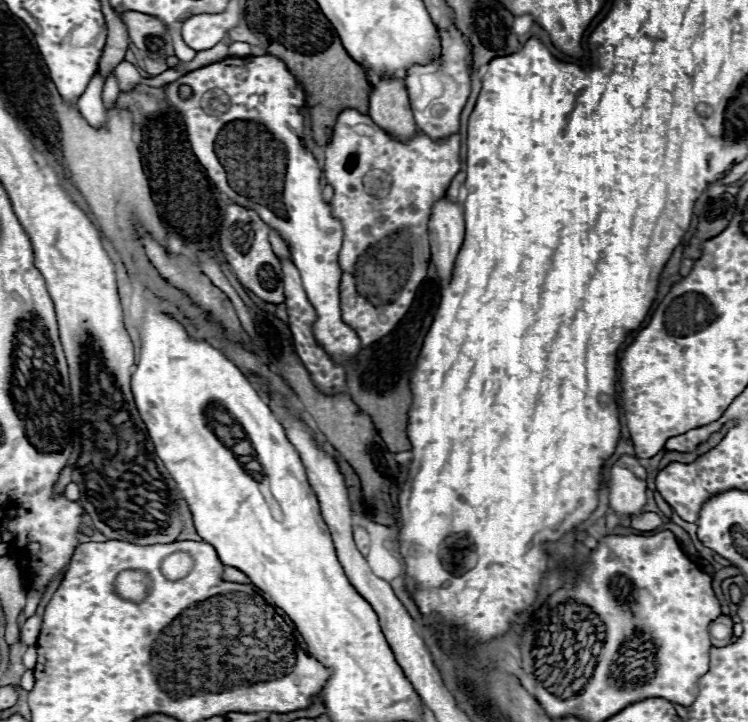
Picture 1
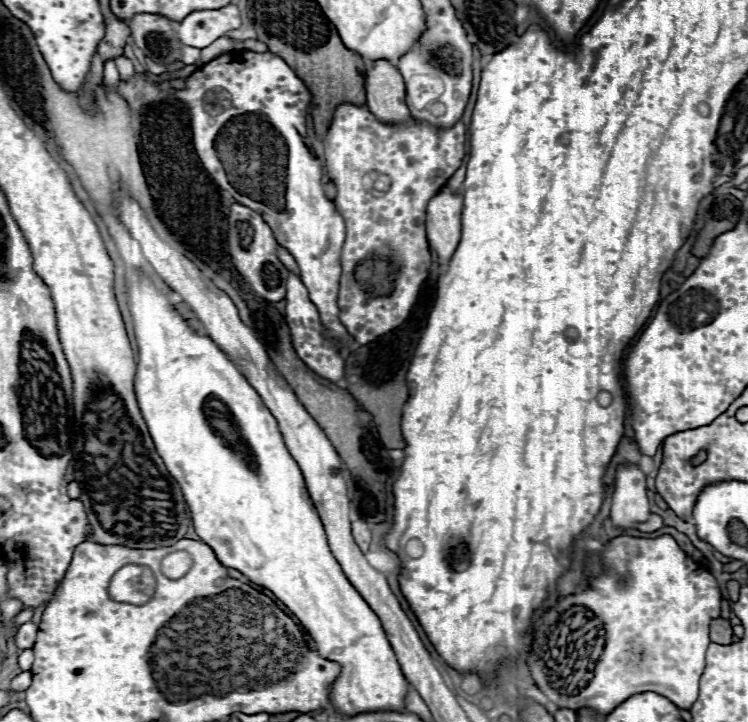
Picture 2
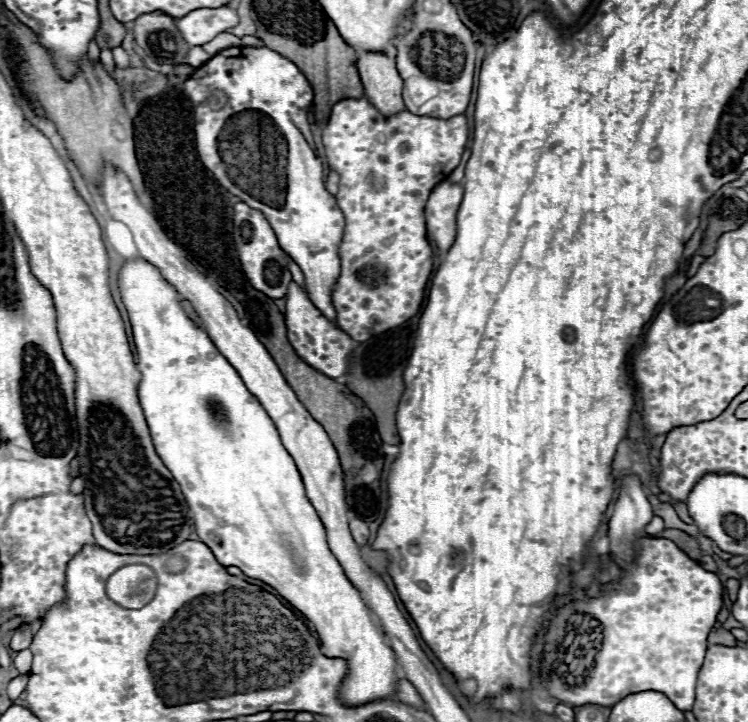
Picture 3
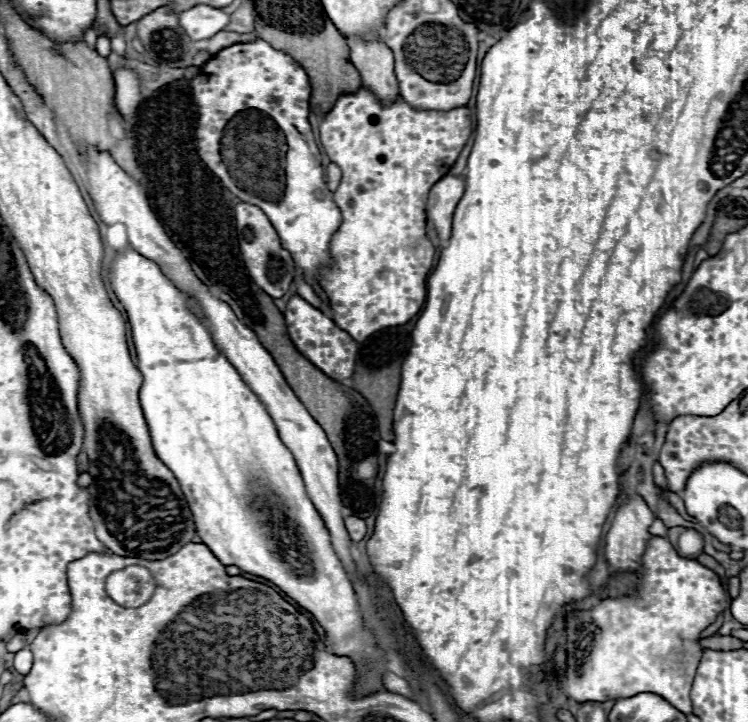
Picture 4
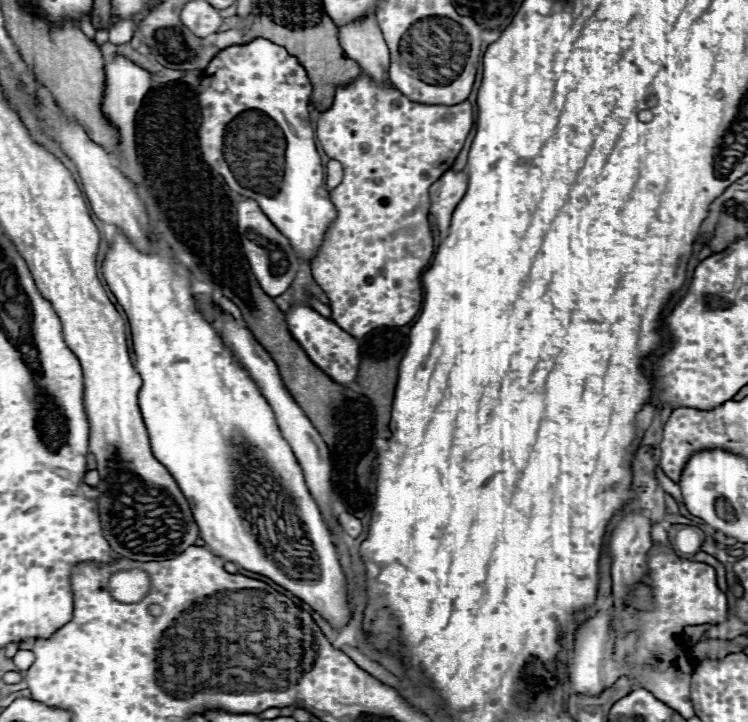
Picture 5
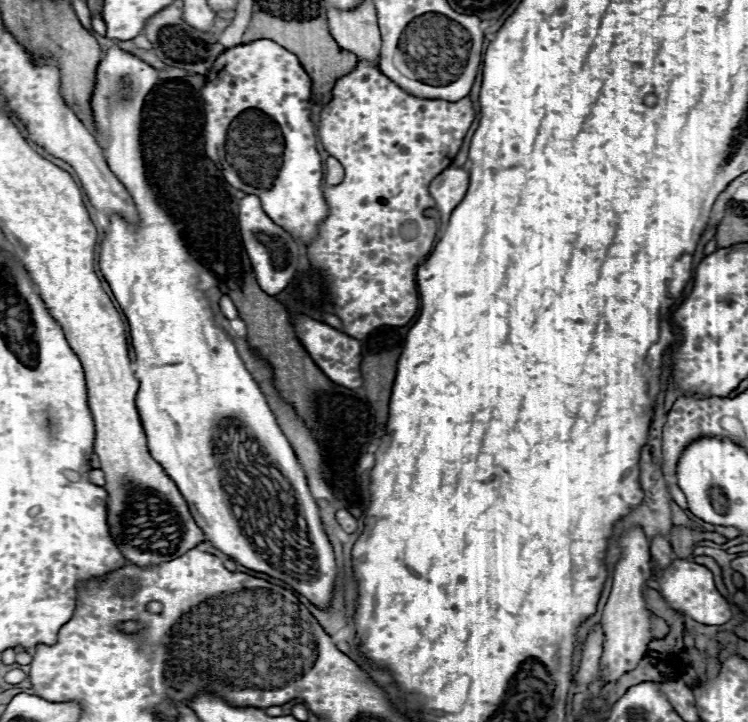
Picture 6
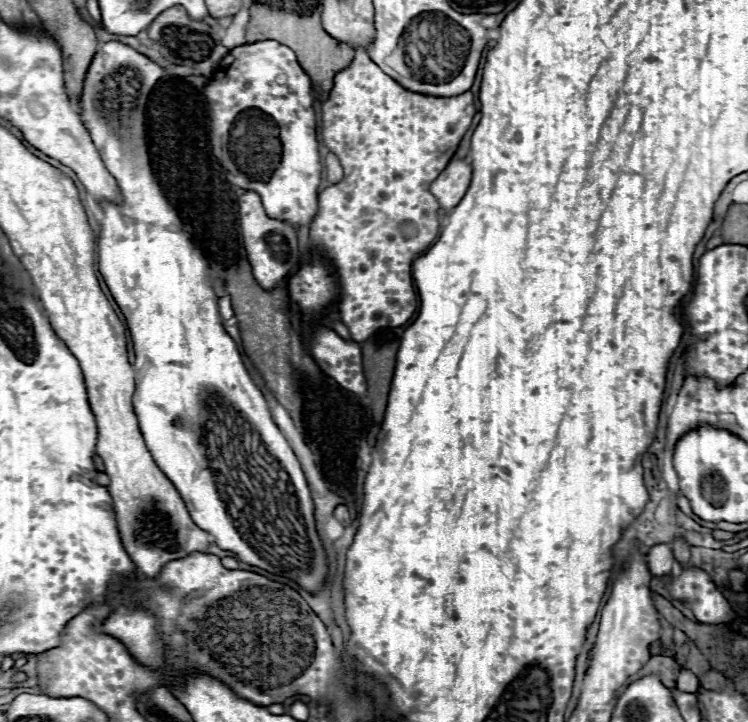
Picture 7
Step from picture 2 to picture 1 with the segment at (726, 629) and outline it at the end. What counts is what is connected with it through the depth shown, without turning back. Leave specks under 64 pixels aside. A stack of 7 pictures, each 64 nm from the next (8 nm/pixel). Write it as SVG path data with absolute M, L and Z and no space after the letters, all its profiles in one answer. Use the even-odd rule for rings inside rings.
M720 616L710 624L710 636L714 646L728 646L732 638L732 620L730 616Z

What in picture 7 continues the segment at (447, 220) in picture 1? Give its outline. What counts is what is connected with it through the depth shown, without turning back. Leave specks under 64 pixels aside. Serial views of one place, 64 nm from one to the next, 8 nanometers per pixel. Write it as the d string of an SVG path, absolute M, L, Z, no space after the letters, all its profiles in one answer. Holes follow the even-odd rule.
M452 158L440 176L432 182L430 190L444 210L452 210L464 198L472 178L472 166L466 160Z

